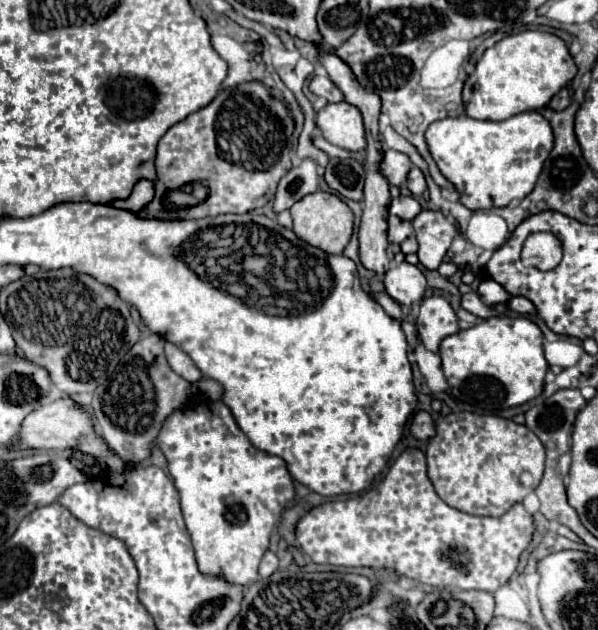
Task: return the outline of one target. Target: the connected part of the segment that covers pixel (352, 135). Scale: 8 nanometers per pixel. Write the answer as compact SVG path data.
M341 101L325 105L317 113L317 127L329 143L343 147L351 153L363 151L367 145L361 111L351 103Z

